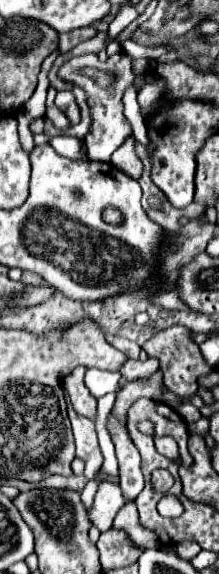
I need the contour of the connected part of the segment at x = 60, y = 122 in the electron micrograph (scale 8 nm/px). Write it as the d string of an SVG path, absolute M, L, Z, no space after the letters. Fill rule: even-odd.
M49 88L49 92L47 92L47 114L45 114L45 116L55 124L55 128L67 130L67 128L69 128L69 120L67 120L67 116L53 104L53 100L55 100L55 90Z

